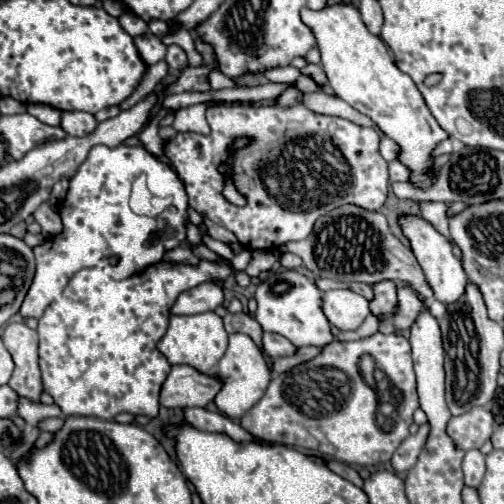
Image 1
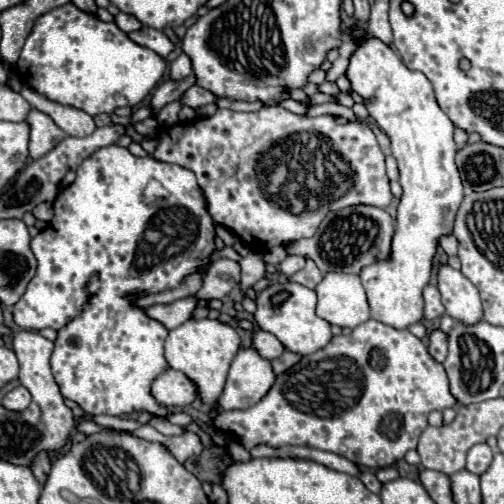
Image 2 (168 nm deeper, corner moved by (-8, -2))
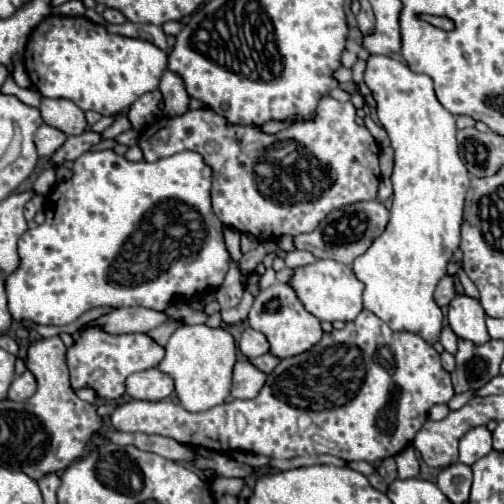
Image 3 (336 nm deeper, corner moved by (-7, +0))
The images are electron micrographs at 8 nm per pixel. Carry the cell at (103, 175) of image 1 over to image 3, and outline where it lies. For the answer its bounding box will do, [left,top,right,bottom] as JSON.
[5,150,229,326]

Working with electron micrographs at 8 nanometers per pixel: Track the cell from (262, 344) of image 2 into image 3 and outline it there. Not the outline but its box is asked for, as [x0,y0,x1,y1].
[239,328,269,358]

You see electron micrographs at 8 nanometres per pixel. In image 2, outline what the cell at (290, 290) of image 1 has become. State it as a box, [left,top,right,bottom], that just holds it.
[254,280,332,356]

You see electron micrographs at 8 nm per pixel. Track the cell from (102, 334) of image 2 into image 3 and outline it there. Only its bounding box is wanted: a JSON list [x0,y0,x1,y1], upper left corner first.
[65,330,163,400]

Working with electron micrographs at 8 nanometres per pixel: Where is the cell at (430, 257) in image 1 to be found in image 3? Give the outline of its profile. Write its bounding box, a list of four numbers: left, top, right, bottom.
[449,294,489,344]

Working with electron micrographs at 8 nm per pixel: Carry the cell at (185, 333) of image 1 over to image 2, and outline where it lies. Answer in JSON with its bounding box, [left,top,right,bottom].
[164,318,240,404]

